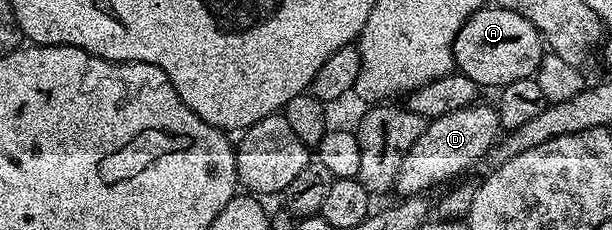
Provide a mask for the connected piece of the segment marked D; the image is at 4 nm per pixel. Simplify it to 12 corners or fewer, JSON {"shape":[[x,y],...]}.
{"shape":[[494,104],[430,118],[394,192],[423,195],[486,158]]}

